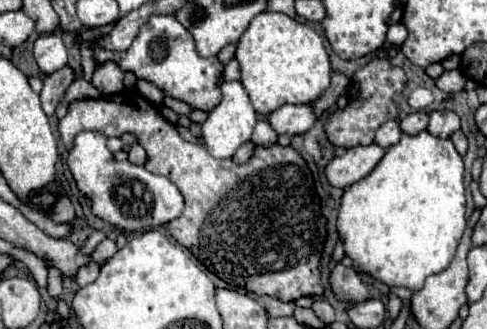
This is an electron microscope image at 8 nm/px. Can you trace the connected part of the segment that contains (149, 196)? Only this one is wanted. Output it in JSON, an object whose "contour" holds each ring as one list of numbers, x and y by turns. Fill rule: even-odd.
{"contour":[[81,132,75,138,75,146,67,158,77,188,93,200,91,210,95,216,127,232,137,232,163,226,183,212,183,196,169,178,147,172,143,166,131,164,129,160,113,160,113,154,107,150,105,142,107,136,103,136,101,132]]}

